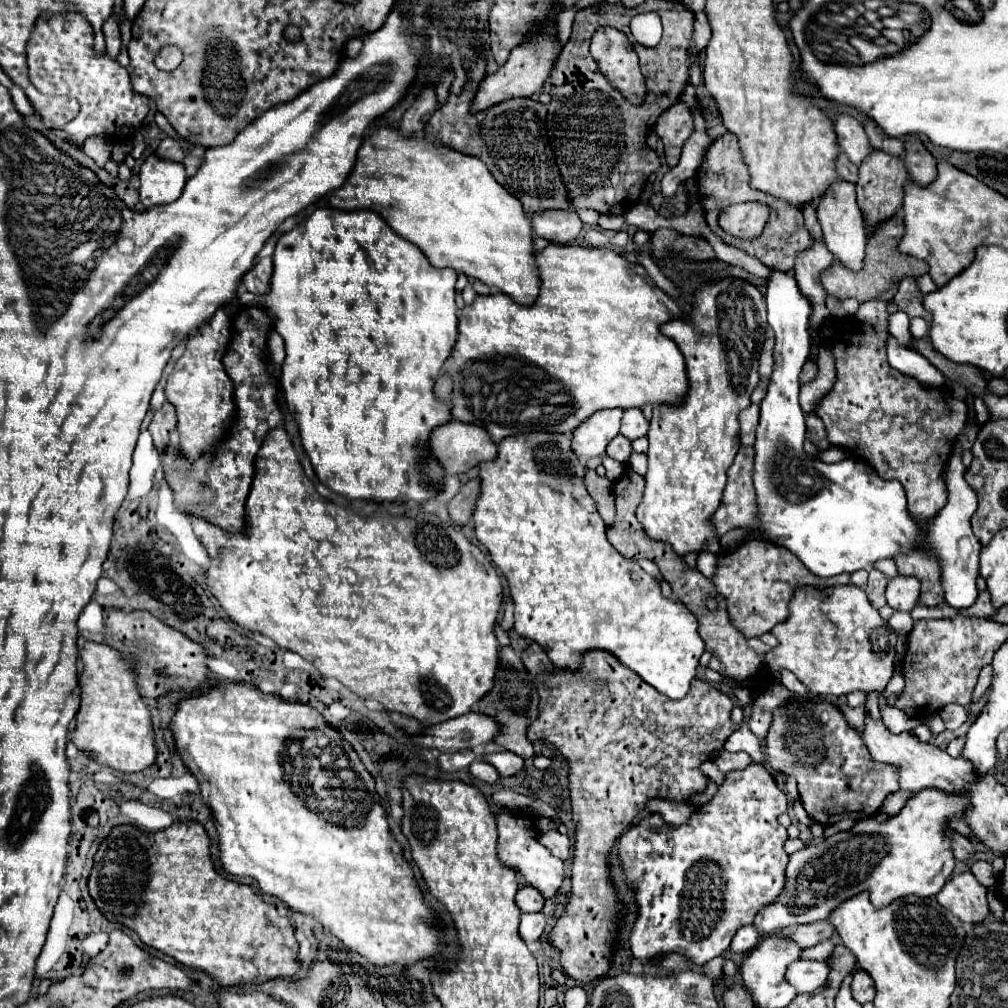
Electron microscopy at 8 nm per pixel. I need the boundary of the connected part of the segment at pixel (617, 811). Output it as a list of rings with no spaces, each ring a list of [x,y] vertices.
[[[531,643],[521,655],[527,671],[533,677],[533,683],[539,691],[539,717],[527,727],[527,739],[537,741],[545,739],[553,743],[561,755],[569,761],[569,793],[571,793],[571,809],[573,821],[577,825],[577,843],[573,855],[573,885],[571,897],[565,913],[549,933],[549,941],[561,951],[561,965],[565,973],[581,983],[591,983],[597,977],[603,977],[609,971],[611,951],[615,947],[617,923],[623,917],[621,905],[617,905],[617,897],[611,889],[607,875],[607,853],[613,847],[615,839],[623,835],[637,813],[645,807],[651,797],[663,799],[687,799],[691,793],[703,791],[707,785],[707,777],[701,773],[699,765],[705,759],[715,759],[723,749],[725,739],[739,729],[729,717],[733,699],[715,689],[711,683],[693,679],[689,693],[675,701],[667,695],[661,695],[649,683],[637,677],[631,669],[627,669],[613,653],[591,649],[583,653],[581,669],[557,669],[547,659],[547,653]]]

